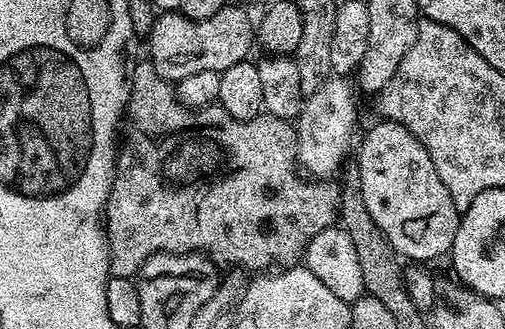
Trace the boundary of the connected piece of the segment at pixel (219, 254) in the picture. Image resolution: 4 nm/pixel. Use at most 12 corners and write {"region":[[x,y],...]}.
{"region":[[129,71],[110,272],[289,268],[338,220],[293,121]]}

